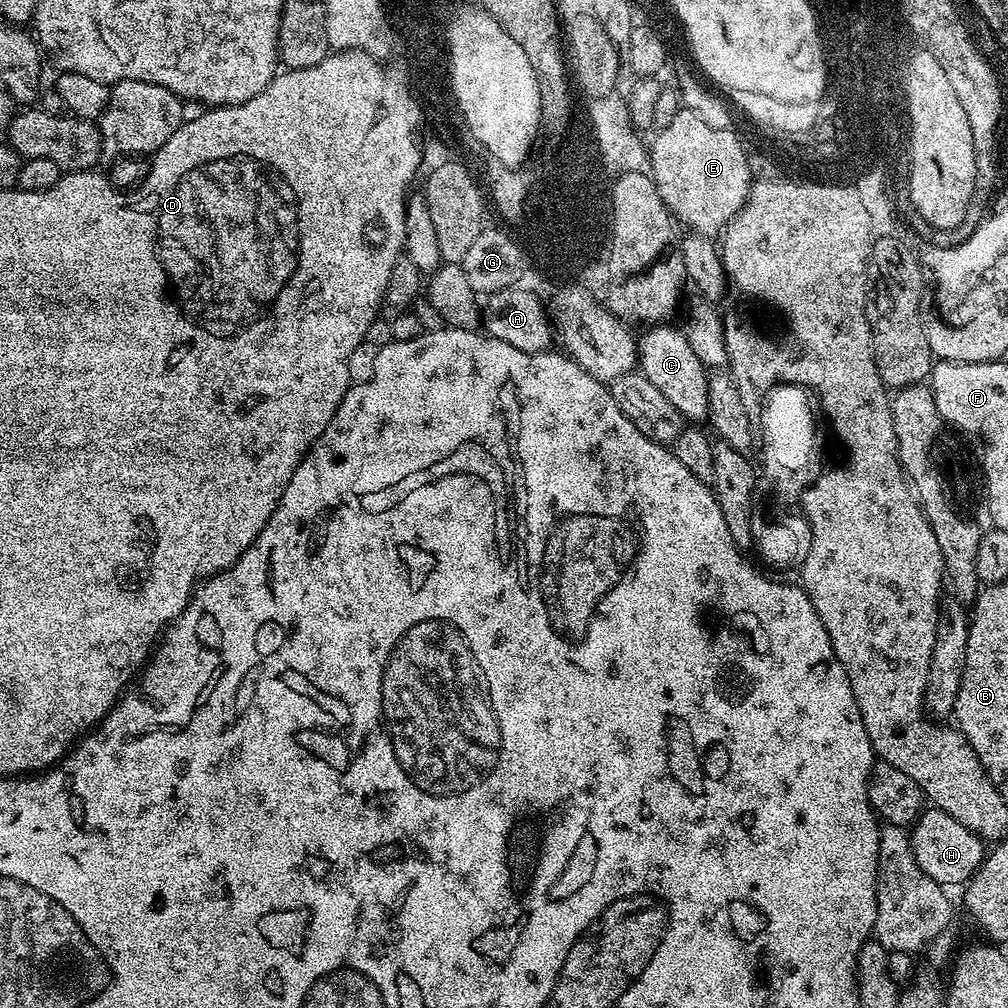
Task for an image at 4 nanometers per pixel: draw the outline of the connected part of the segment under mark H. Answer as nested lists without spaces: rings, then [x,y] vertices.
[[[935,806],[925,807],[916,819],[916,823],[911,825],[910,841],[918,866],[922,866],[922,870],[926,874],[930,874],[930,878],[934,878],[934,882],[945,886],[967,885],[968,881],[972,879],[972,875],[980,869],[986,855],[985,841],[970,830],[966,830],[966,826],[962,826],[962,822],[950,818],[950,814],[946,814]]]

